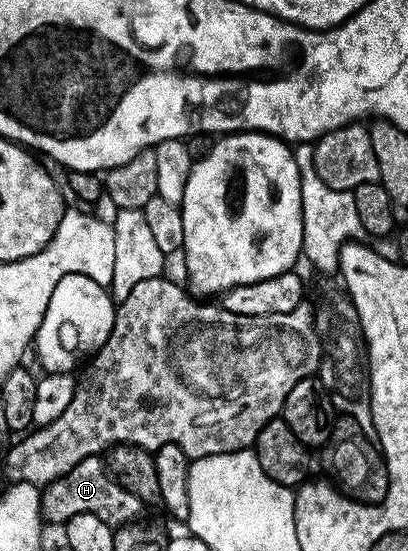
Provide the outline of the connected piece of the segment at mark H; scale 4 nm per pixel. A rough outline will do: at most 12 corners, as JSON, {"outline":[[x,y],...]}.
{"outline":[[101,455],[45,485],[42,515],[65,524],[96,514],[117,530],[144,501],[114,480]]}

